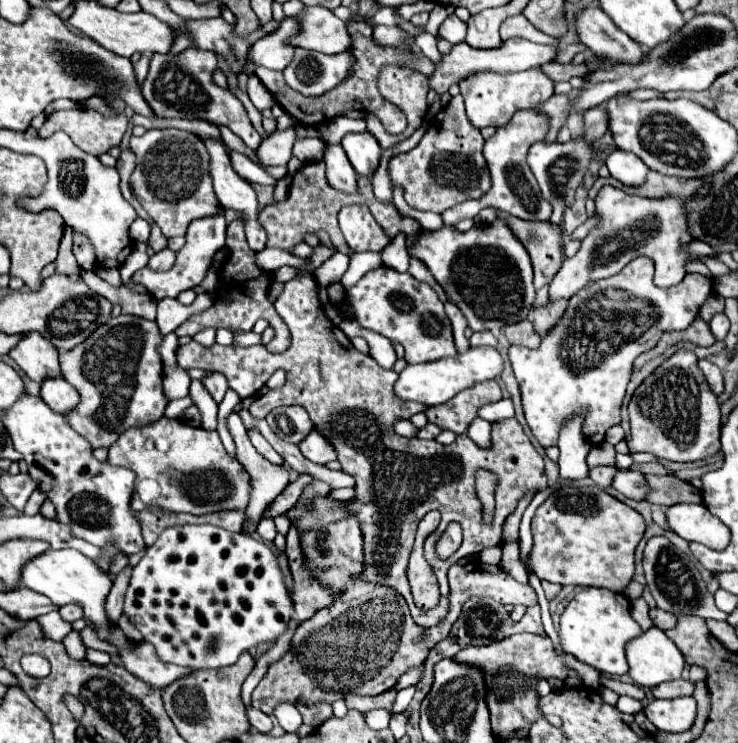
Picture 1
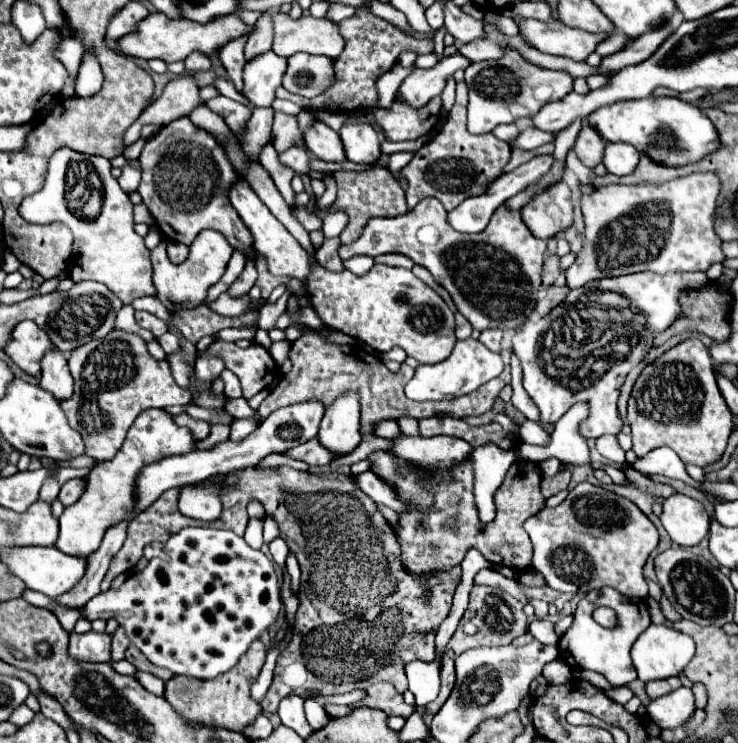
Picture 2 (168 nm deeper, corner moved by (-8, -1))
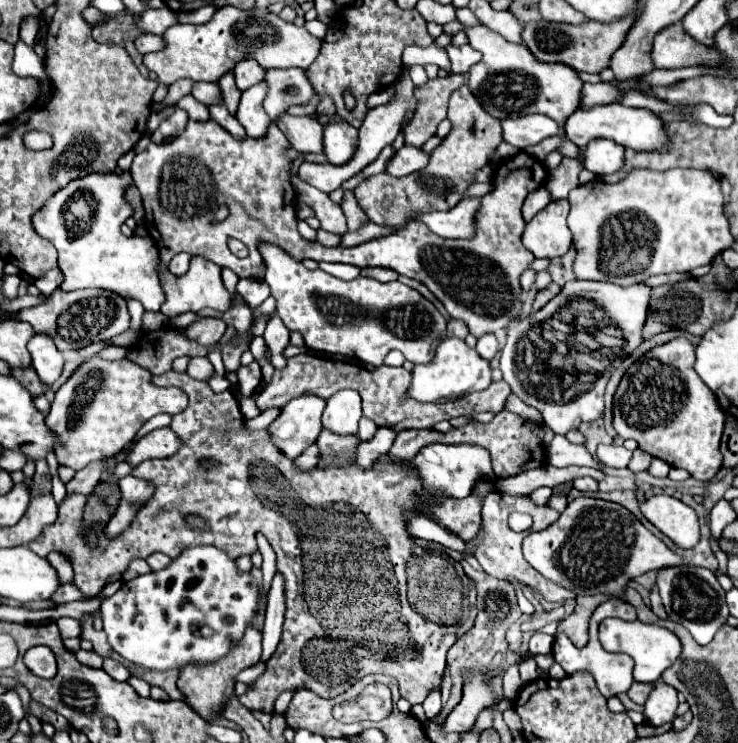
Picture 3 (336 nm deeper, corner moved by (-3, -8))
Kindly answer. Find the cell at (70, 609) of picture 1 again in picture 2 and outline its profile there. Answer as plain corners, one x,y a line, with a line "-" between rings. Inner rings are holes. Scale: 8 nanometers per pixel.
186,527
164,543
164,555
154,557
142,571
134,571
118,589
108,589
90,599
82,609
88,621
116,619
132,645
136,645
150,663
176,675
214,679
240,661
250,643
262,635
280,613
280,587
272,561
252,549
232,531
212,527

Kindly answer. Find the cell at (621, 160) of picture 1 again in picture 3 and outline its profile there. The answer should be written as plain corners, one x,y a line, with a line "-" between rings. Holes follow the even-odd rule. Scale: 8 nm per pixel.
591,140
585,150
585,168
597,176
615,174
625,164
625,148
611,140

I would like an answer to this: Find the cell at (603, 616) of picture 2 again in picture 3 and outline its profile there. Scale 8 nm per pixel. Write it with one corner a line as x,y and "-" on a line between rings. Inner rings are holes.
605,618
599,624
599,640
605,650
625,652
635,660
635,668
633,668
635,682
657,682
663,670
667,670
681,656
683,650
679,638
673,632
655,624
643,624
639,620
625,622
619,618

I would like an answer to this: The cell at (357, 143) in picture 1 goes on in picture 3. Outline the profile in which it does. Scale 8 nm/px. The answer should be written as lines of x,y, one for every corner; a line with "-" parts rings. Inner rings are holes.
337,118
337,122
327,124
323,130
323,146
325,146
323,152
331,164
347,164
357,144
359,144
357,128
353,128
341,118

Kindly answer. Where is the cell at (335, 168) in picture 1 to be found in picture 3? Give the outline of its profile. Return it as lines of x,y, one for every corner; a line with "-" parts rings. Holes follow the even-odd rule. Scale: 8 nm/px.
283,114
277,120
277,126
287,136
291,146
299,152
323,152
323,126
315,118

